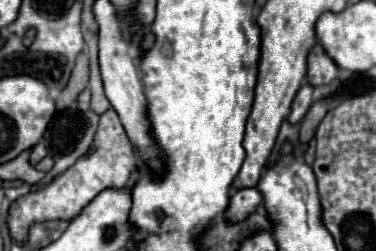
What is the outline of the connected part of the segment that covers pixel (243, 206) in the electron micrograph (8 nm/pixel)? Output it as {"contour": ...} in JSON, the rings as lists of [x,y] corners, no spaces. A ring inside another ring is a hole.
{"contour":[[[247,188],[247,190],[237,190],[231,194],[229,206],[225,210],[225,218],[229,222],[243,222],[247,220],[257,206],[261,204],[261,194],[257,192],[257,188]]]}

